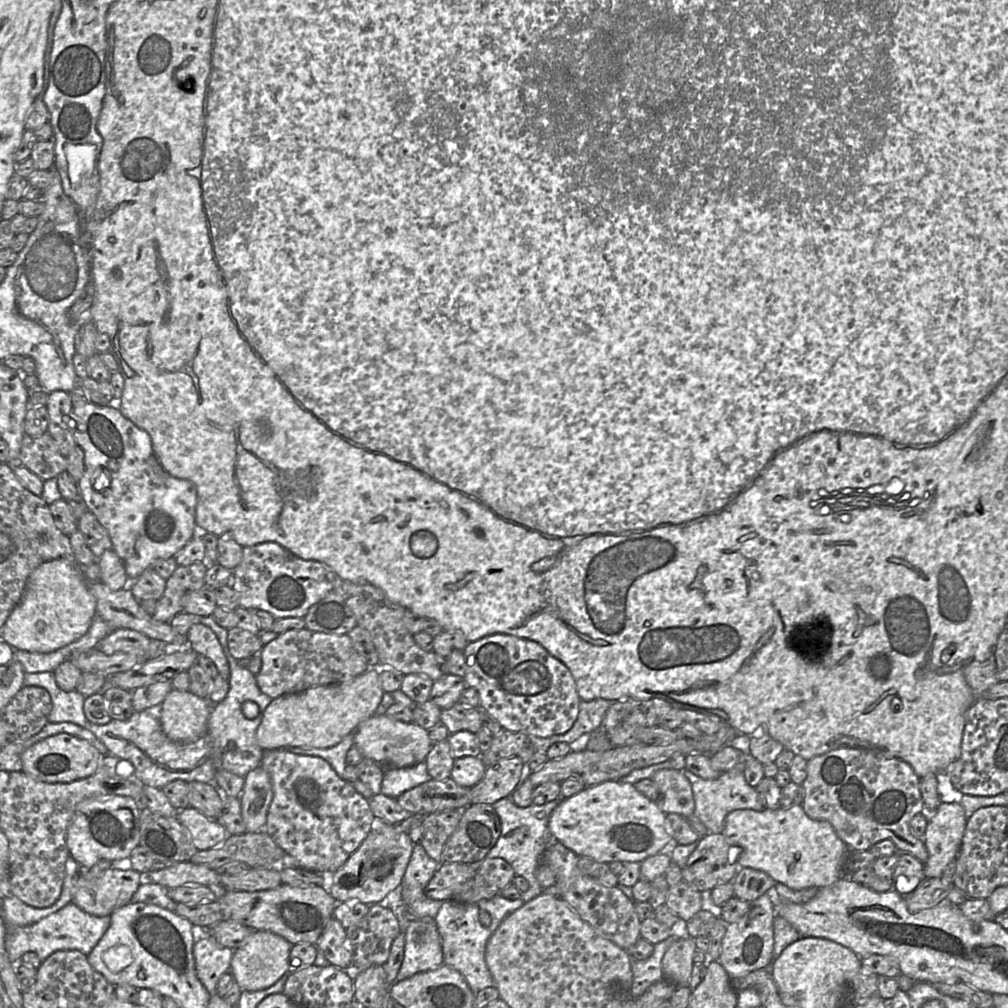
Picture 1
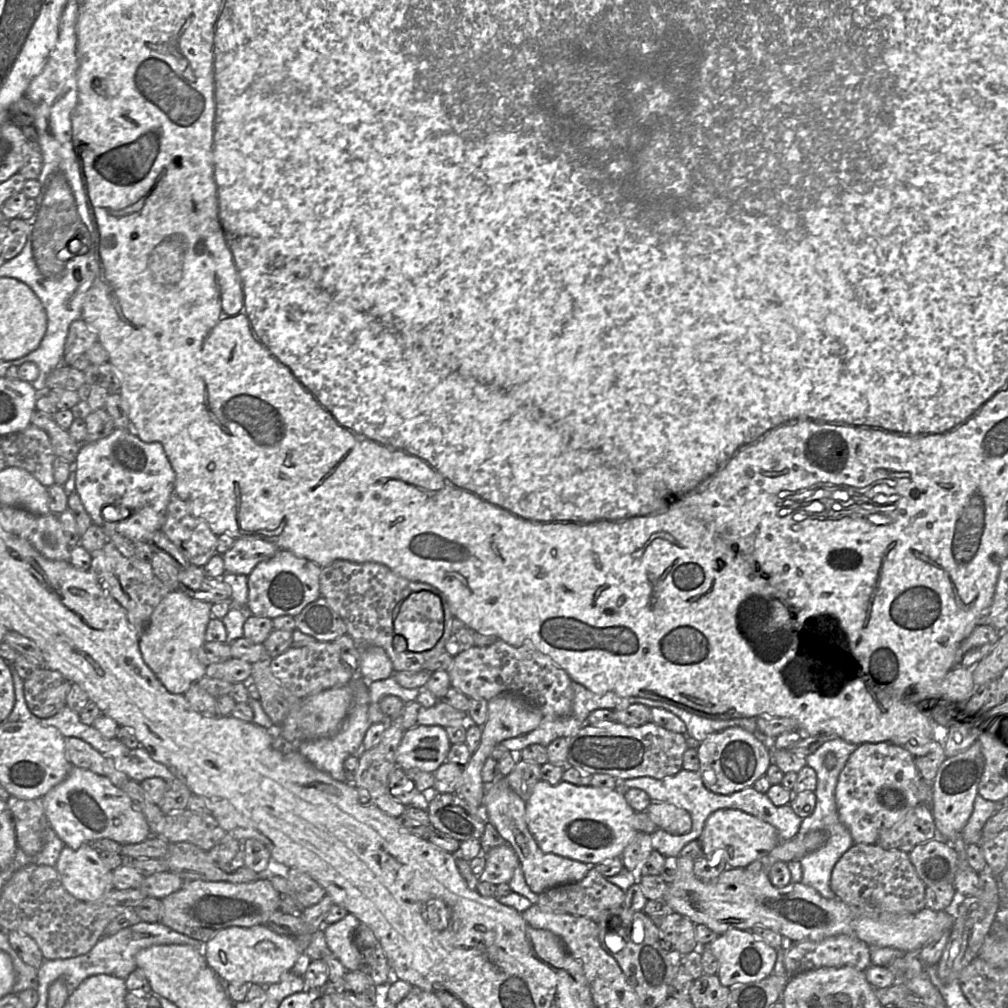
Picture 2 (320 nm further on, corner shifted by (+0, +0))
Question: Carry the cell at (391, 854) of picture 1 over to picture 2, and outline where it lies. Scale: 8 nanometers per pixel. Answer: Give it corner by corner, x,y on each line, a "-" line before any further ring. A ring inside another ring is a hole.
325,895
315,905
300,912
303,925
295,936
285,936
273,932
266,925
252,927
228,927
219,930
204,944
204,956
208,966
215,971
225,983
243,982
268,986
280,980
285,972
292,971
299,957
310,945
313,934
324,927
324,919
333,901

